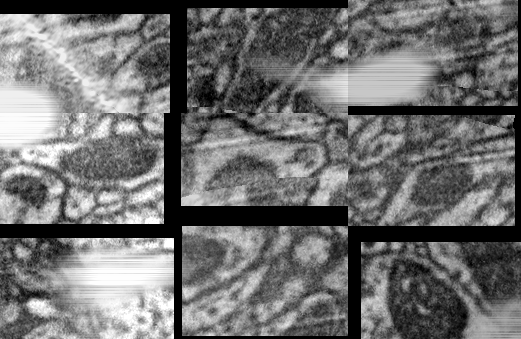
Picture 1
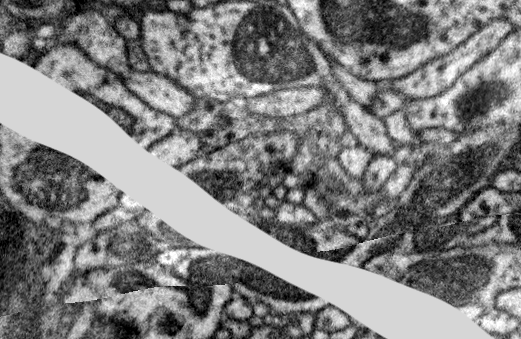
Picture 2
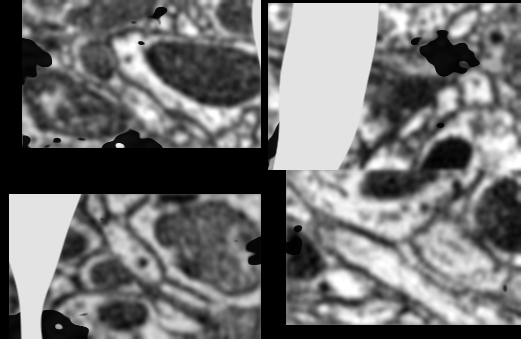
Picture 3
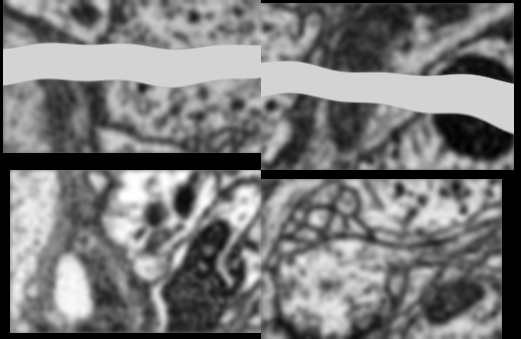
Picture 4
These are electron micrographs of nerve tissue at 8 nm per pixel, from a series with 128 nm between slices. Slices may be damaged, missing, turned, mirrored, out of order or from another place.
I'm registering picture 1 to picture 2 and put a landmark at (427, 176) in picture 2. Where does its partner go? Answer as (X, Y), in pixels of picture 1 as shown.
(254, 59)

